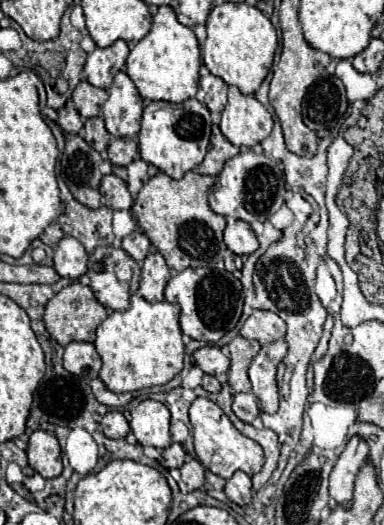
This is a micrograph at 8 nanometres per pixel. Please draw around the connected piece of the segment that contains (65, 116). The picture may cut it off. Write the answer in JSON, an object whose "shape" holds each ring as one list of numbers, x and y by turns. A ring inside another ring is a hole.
{"shape":[[66,105,64,109,58,111,58,125,60,125,62,131,68,133,68,135,76,135,76,133,80,133,80,129,84,127,82,117,78,115,78,111,76,111,72,105]]}

